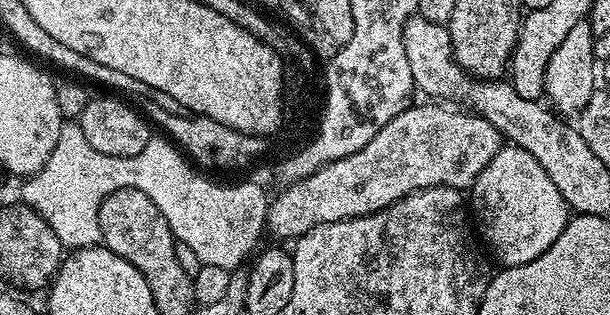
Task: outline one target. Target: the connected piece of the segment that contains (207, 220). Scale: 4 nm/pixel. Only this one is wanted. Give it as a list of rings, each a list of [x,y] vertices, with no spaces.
[[[65,120],[58,134],[58,144],[54,144],[54,152],[50,152],[50,160],[46,160],[38,173],[25,181],[28,183],[20,190],[19,201],[44,217],[56,233],[61,247],[73,251],[95,246],[100,242],[98,208],[102,200],[116,189],[134,188],[132,162],[142,162],[142,166],[136,168],[142,168],[144,174],[148,170],[145,194],[154,200],[177,242],[190,244],[201,264],[235,271],[236,265],[261,245],[260,237],[265,237],[269,195],[264,195],[263,188],[256,182],[219,186],[203,178],[208,176],[194,168],[193,163],[167,137],[159,137],[149,137],[146,148],[136,154],[136,160],[106,156],[90,148],[90,140],[82,136],[79,121]]]

